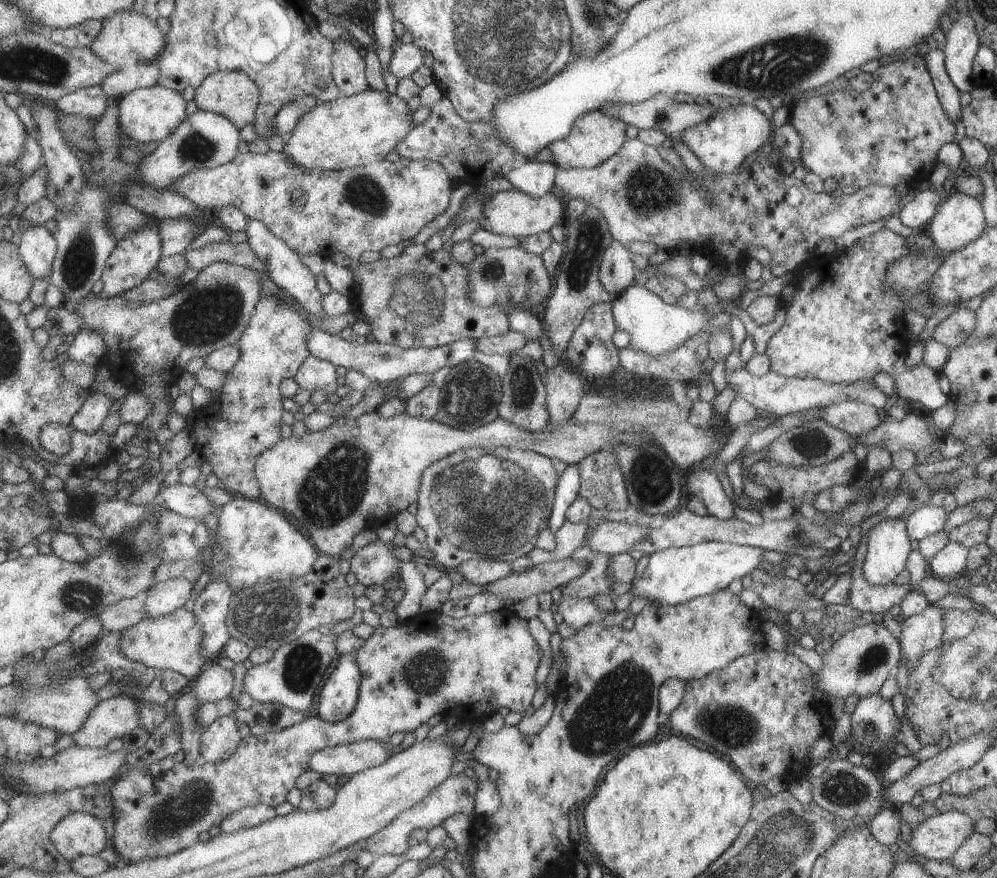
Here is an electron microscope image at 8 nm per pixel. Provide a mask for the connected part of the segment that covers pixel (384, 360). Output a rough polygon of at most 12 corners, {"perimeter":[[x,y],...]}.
{"perimeter":[[311,328],[310,354],[387,384],[469,361],[473,338],[440,347],[357,345]]}

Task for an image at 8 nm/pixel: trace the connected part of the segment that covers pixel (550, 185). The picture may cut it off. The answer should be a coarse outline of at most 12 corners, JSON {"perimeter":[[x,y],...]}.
{"perimeter":[[533,158],[503,178],[513,189],[540,197],[554,188],[558,167]]}

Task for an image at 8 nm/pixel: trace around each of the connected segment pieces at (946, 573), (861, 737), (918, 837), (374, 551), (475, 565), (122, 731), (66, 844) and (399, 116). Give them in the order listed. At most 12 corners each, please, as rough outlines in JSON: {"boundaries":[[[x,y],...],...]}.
{"boundaries":[[[949,541],[928,560],[948,580],[966,573],[968,548]],[[859,697],[851,737],[879,754],[899,723],[889,699]],[[957,811],[911,831],[908,851],[950,860],[974,832]],[[378,538],[350,558],[350,577],[382,586],[397,577],[398,562]],[[467,559],[455,571],[482,587],[511,573],[508,562]],[[121,695],[101,701],[75,746],[106,747],[140,726],[140,702]],[[77,811],[51,838],[69,860],[109,846],[98,816]],[[386,90],[318,100],[283,139],[306,169],[383,159],[415,126]]]}

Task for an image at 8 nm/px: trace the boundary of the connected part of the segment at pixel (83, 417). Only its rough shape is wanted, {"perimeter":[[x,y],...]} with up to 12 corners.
{"perimeter":[[94,392],[71,422],[92,433],[110,415],[113,398]]}

